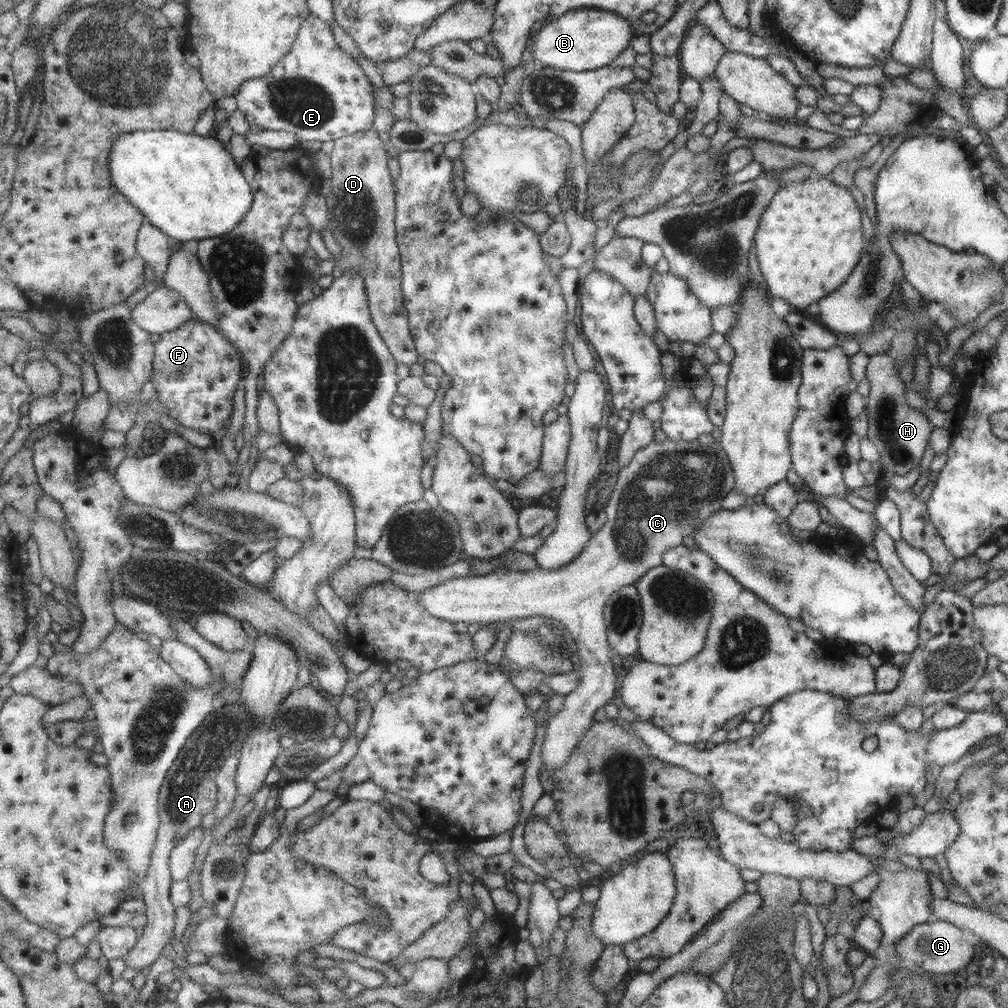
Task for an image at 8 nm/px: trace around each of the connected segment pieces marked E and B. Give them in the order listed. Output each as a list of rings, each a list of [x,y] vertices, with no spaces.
[[[309,15],[303,23],[299,38],[289,55],[280,60],[268,75],[243,83],[235,94],[237,109],[255,129],[286,130],[299,136],[300,142],[318,140],[329,142],[356,134],[368,132],[375,126],[375,85],[362,69],[357,58],[345,51],[335,38],[331,25],[318,16]]]
[[[577,8],[559,17],[553,17],[545,22],[540,32],[531,39],[531,49],[536,63],[559,70],[575,72],[592,71],[611,64],[619,52],[626,50],[629,40],[634,36],[629,22],[617,13],[592,8]]]

